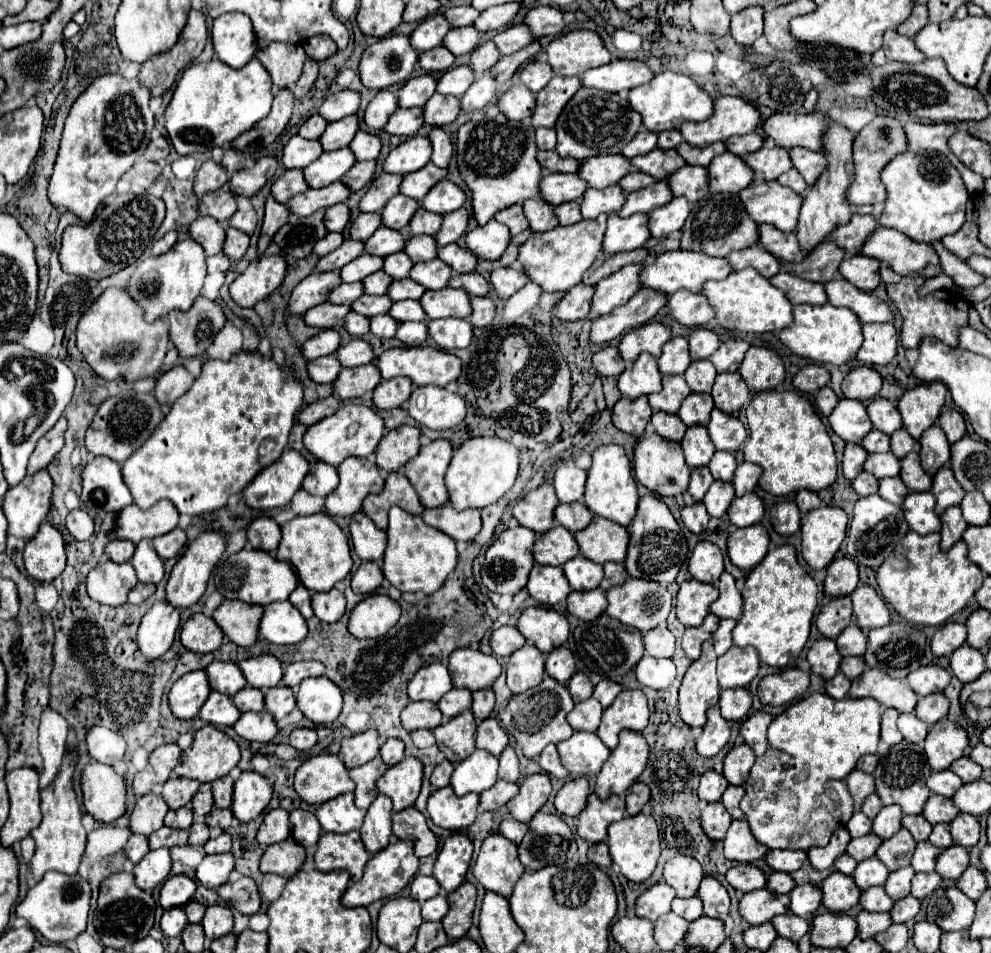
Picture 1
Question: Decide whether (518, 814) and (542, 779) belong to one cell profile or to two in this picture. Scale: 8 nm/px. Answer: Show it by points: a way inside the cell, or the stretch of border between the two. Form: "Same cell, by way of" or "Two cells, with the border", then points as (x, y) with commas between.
Same cell, by way of (524, 809)

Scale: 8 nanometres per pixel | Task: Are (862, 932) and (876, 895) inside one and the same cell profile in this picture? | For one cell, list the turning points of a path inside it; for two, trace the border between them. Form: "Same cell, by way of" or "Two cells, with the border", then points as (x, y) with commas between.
Two cells, with the border (864, 909), (866, 911), (874, 913), (890, 912)

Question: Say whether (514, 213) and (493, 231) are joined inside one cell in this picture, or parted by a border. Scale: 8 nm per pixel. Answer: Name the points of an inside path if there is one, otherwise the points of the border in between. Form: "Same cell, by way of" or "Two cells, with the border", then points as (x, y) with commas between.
Two cells, with the border (494, 219), (501, 222), (501, 224), (505, 224), (505, 226), (509, 228), (509, 232), (511, 233), (512, 237)

